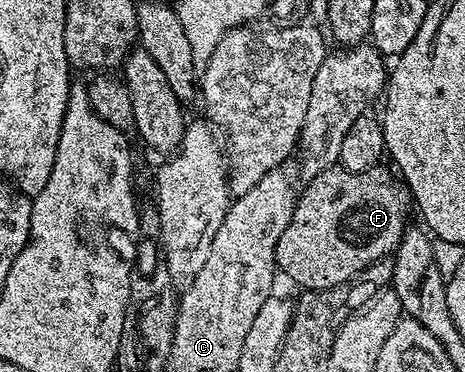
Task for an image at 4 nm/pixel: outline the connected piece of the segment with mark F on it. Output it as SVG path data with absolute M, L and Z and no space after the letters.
M341 167L323 169L308 185L299 190L294 215L282 231L276 248L276 268L284 273L301 290L334 289L347 286L351 277L359 278L370 263L391 258L405 229L409 228L408 212L413 212L414 202L403 180L391 177L383 167L355 173Z

